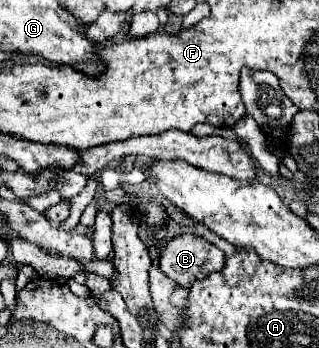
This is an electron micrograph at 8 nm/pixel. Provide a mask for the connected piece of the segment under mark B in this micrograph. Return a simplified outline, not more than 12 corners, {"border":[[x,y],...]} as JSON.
{"border":[[195,235],[165,241],[163,273],[185,289],[225,265],[225,253]]}

